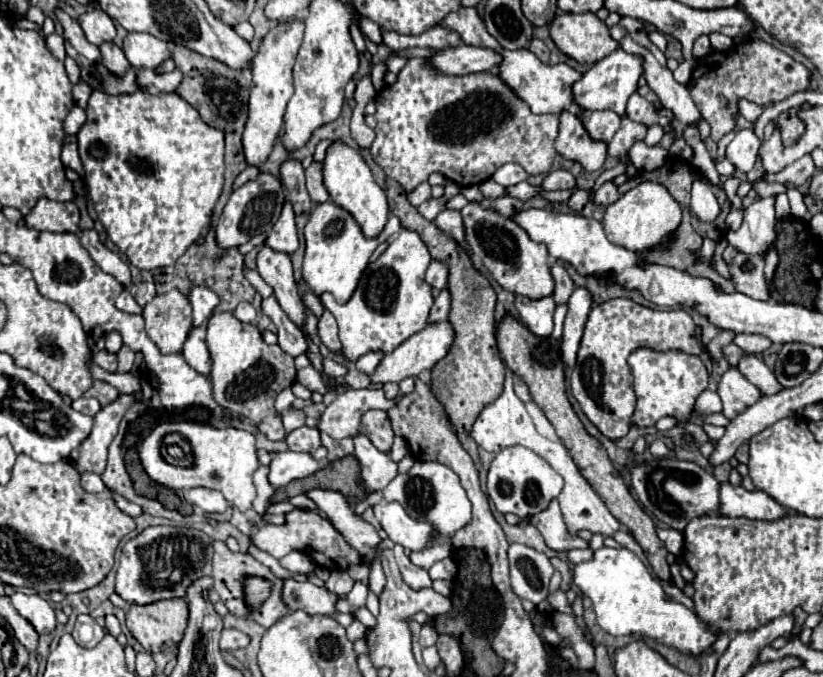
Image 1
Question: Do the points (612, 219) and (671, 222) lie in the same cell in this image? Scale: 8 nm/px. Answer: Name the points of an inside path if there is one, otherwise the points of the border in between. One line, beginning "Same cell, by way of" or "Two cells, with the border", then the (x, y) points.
Same cell, by way of (653, 213)

